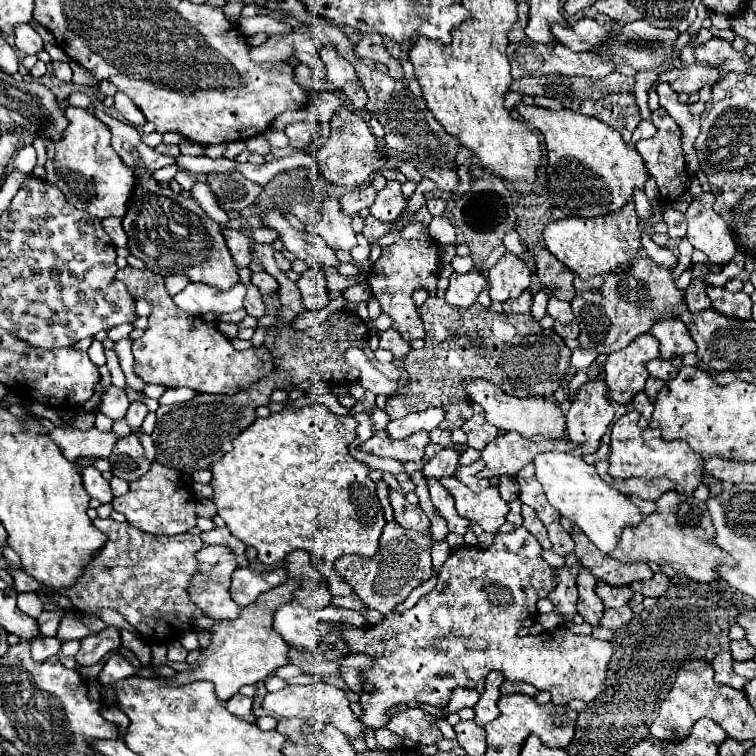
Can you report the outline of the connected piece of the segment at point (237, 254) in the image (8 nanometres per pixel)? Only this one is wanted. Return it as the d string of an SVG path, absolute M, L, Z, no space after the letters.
M223 229L223 237L225 237L225 243L229 247L229 253L231 253L233 263L237 265L237 269L247 267L253 259L249 239L245 235L241 235L239 231L235 231L235 229Z

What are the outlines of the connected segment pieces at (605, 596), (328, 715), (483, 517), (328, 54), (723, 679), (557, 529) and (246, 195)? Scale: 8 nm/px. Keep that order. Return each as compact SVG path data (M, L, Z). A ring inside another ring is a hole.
M603 581L597 583L595 591L597 591L597 597L603 601L605 607L623 607L633 597L633 591L627 585L623 585L623 587L611 587L611 585L603 583Z
M311 683L311 685L287 685L281 691L267 693L263 699L263 709L269 709L275 717L299 717L303 719L313 731L321 731L325 723L331 723L337 727L349 741L363 739L365 741L365 725L353 715L351 701L347 699L347 693L333 683Z
M445 477L443 487L455 499L459 515L469 521L475 521L483 531L497 533L499 527L505 523L509 505L501 499L497 487L491 485L483 493L475 495L467 485L463 485L455 477Z
M323 47L321 49L321 59L327 67L327 81L341 89L347 81L357 81L357 75L355 75L355 69L349 61L345 61L333 47Z
M725 651L725 653L719 653L713 661L711 661L711 667L715 671L713 679L717 679L717 683L723 683L723 685L733 685L735 689L743 689L743 685L747 683L745 677L739 677L733 673L731 669L731 653Z
M551 523L551 525L547 527L547 531L549 531L549 539L551 539L551 543L553 543L553 551L555 551L557 555L567 557L569 553L573 553L575 543L573 543L571 535L561 527L561 523Z
M209 173L207 183L225 211L239 211L251 205L261 193L261 185L245 179L241 173Z

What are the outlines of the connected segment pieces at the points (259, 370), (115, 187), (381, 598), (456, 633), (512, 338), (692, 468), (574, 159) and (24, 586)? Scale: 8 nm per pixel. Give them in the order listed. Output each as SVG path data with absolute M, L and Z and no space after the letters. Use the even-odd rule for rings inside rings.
M125 267L117 271L117 279L121 279L127 287L129 293L139 299L147 299L153 305L153 313L149 315L149 327L143 333L141 339L137 339L133 343L133 355L135 355L135 375L143 381L143 383L157 383L169 389L177 389L177 387L189 387L195 389L199 393L237 393L245 387L249 387L249 383L269 375L273 371L273 359L271 353L267 351L267 347L255 347L249 351L237 351L233 349L233 345L229 343L229 339L211 323L205 323L201 317L193 317L181 309L177 309L177 305L173 303L171 295L165 289L165 277L157 275L149 269L133 269L133 267Z
M67 107L65 113L69 127L65 129L63 139L47 145L45 169L49 183L57 183L57 187L65 191L69 203L81 207L81 211L89 211L97 219L123 219L127 213L127 203L137 185L135 171L129 169L113 151L111 131L103 121L81 107Z
M389 521L383 527L379 551L373 557L361 557L361 555L341 557L335 561L335 571L345 583L353 587L353 591L363 599L363 603L369 609L387 615L399 603L403 603L415 587L419 587L431 577L433 573L431 547L433 547L433 539L429 533L407 531L399 527L397 521Z
M525 527L515 529L511 535L501 533L495 537L489 549L477 547L459 547L455 549L445 565L439 571L437 585L431 593L419 599L419 603L405 611L403 615L387 615L383 623L359 629L353 625L345 625L341 635L349 643L351 653L365 653L373 657L373 667L365 669L365 677L369 683L377 687L373 695L361 695L363 717L361 721L369 727L369 717L375 717L373 705L381 703L379 699L401 699L403 701L425 701L429 705L445 707L451 699L451 691L455 687L473 689L479 679L483 679L491 671L499 671L509 681L525 681L531 683L539 691L549 691L553 695L553 703L569 703L573 699L593 701L599 693L605 691L605 671L609 659L613 655L613 647L607 641L599 641L593 635L573 635L567 627L555 627L553 631L543 631L541 635L517 637L519 627L531 627L535 623L537 607L535 603L547 597L557 585L555 569L543 559L543 549L539 541L529 535Z
M429 297L419 311L425 325L425 347L411 351L403 359L411 377L411 389L403 397L387 399L385 411L391 419L439 407L445 411L445 419L439 429L453 431L473 415L469 399L461 389L465 379L485 377L515 397L551 397L565 373L571 369L571 349L555 331L541 329L529 313L495 313L481 303L461 311L461 307L457 309L445 303L443 297Z
M631 411L619 417L611 427L611 455L609 455L609 475L619 479L629 477L667 477L677 483L676 491L691 497L703 477L703 457L689 449L685 441L665 441L657 429L641 429L637 425L639 413Z
M519 103L519 115L537 127L547 145L549 203L571 217L599 217L619 211L633 199L635 189L645 189L651 177L643 157L621 139L621 135L599 119L581 115L573 109L551 111Z
M23 569L19 571L11 571L13 579L15 579L15 589L17 591L37 591L39 587L43 587L41 583L37 583L35 579L29 579L29 575L23 573Z

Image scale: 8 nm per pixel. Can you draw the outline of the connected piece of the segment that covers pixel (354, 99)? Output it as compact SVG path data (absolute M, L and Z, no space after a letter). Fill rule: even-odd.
M347 83L347 85L343 87L343 93L345 93L345 97L349 99L349 103L351 103L351 107L353 107L355 111L365 109L365 105L367 105L367 93L365 93L365 89L361 89L357 83Z

